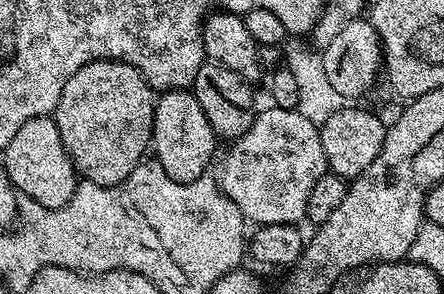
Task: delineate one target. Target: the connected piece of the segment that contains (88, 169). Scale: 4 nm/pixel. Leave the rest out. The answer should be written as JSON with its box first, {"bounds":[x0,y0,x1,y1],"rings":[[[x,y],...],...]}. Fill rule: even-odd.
{"bounds":[52,60,155,188],"rings":[[[90,60],[64,82],[52,115],[56,130],[60,130],[60,142],[64,142],[64,150],[68,150],[68,158],[74,163],[74,171],[85,183],[105,188],[123,184],[128,174],[143,163],[145,156],[142,155],[152,144],[155,103],[155,89],[142,77],[140,70],[119,60]]]}

